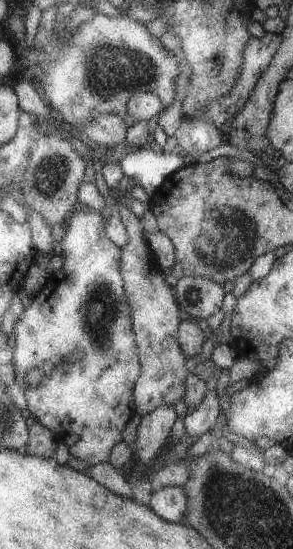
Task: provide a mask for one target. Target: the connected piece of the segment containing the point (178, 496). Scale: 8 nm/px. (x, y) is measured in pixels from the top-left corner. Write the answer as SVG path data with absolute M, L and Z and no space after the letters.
M164 486L151 493L148 503L164 521L180 524L188 507L187 492L182 486Z

